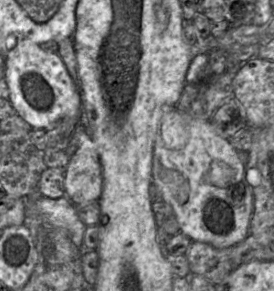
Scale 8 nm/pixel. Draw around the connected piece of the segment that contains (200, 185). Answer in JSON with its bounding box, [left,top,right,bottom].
[152,106,253,248]

